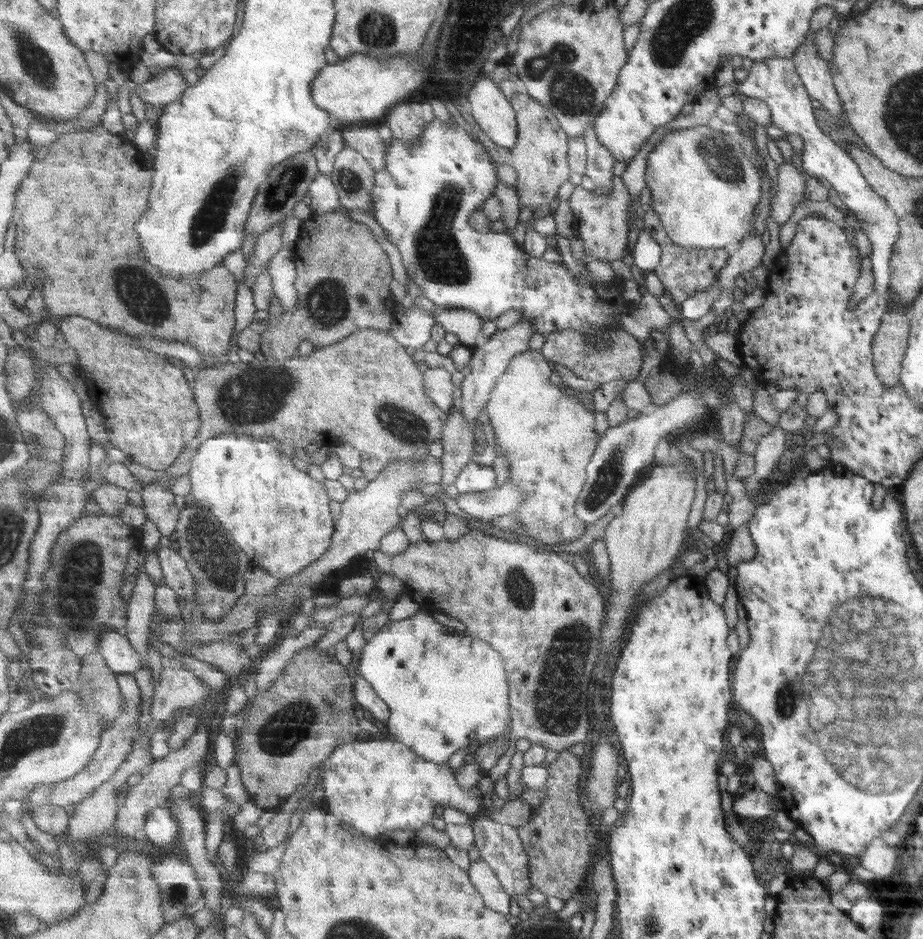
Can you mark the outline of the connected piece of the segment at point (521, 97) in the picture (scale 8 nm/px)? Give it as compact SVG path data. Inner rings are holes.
M524 90L511 98L519 116L519 145L512 150L514 168L519 172L518 191L521 206L531 206L534 211L559 198L561 189L571 180L573 168L569 158L571 138L559 118L537 98Z

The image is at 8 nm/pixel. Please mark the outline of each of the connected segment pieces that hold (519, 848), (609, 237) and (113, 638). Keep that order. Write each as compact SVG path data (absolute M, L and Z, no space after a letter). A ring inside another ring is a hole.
M484 805L475 816L480 817L473 827L477 838L476 845L479 847L481 857L492 865L502 884L513 897L515 894L527 895L534 884L531 877L531 858L521 837L520 828L496 822L489 816Z
M626 184L624 194L598 194L588 190L584 185L576 187L570 200L572 214L575 215L574 231L581 232L584 248L593 257L601 261L624 261L630 252L630 226L628 211L633 204L630 189Z
M104 632L99 642L99 652L104 655L109 667L119 674L133 675L150 665L145 662L130 639L120 632Z

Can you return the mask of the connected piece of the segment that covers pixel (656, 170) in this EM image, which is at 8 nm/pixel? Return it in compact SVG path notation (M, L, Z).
M707 125L672 129L650 154L647 186L653 194L653 204L661 216L670 238L686 248L724 249L728 244L738 244L750 232L756 204L762 194L761 176L756 166L746 160L743 146L728 142L729 133L715 131Z

